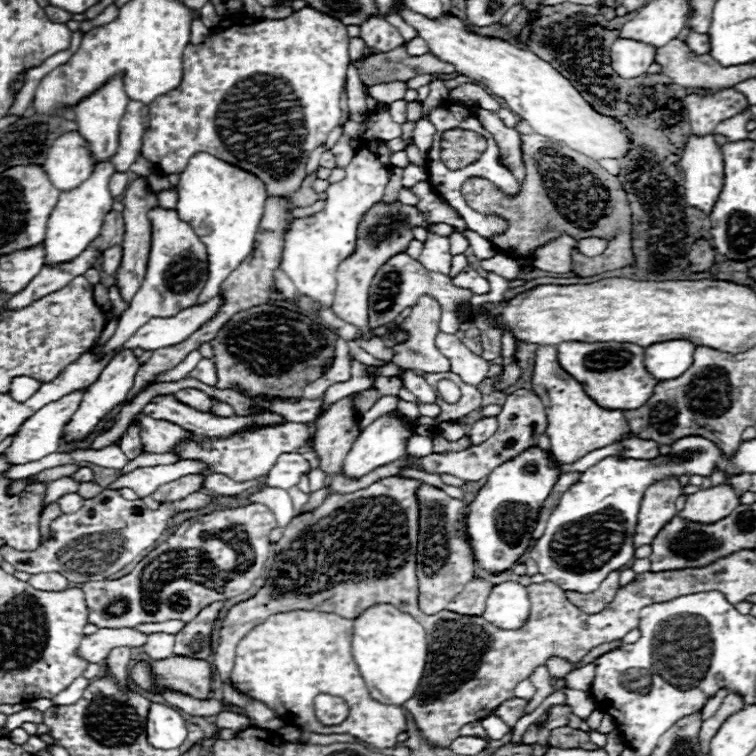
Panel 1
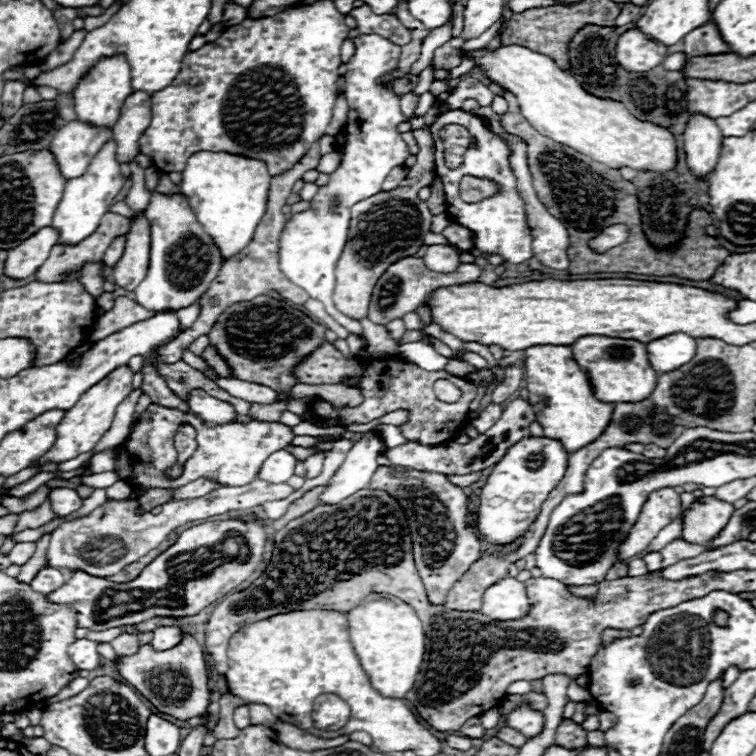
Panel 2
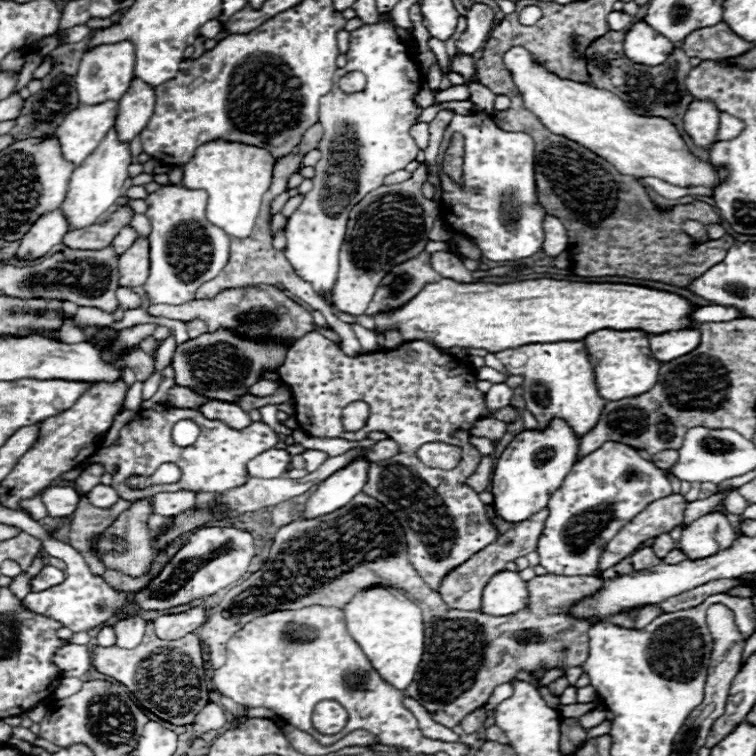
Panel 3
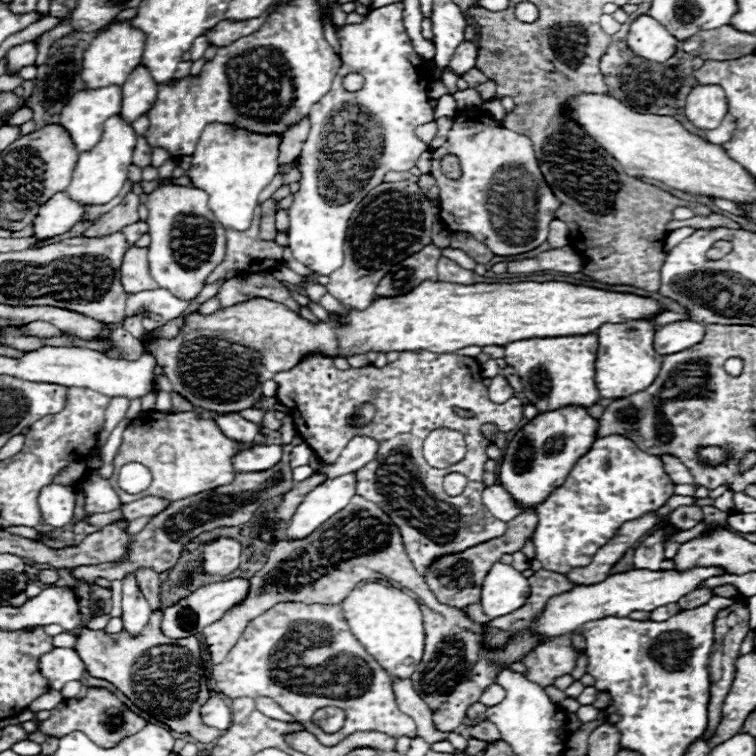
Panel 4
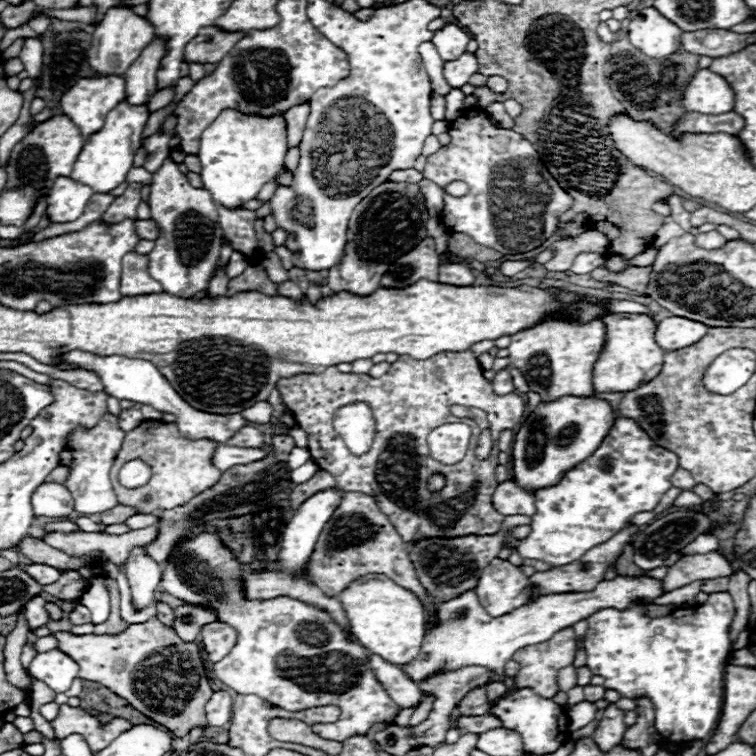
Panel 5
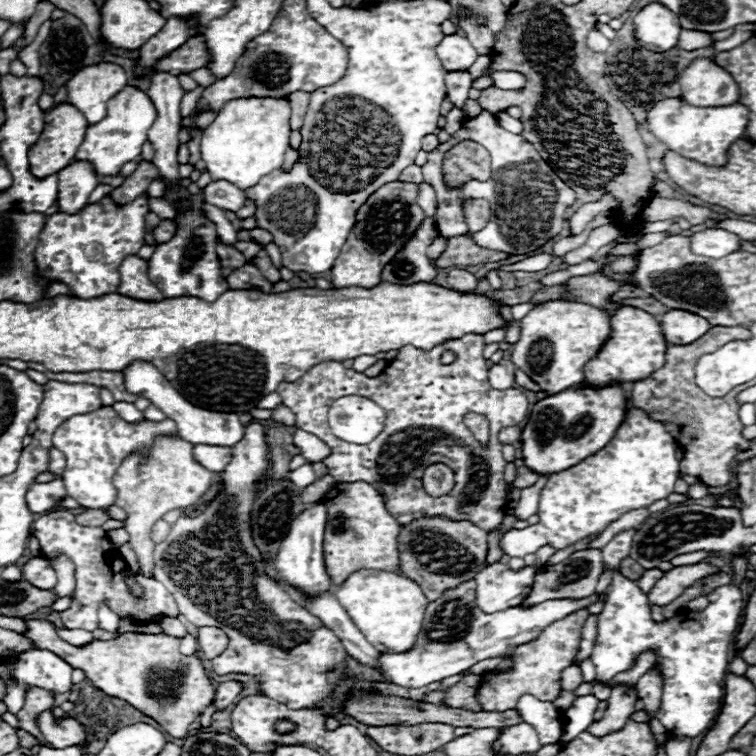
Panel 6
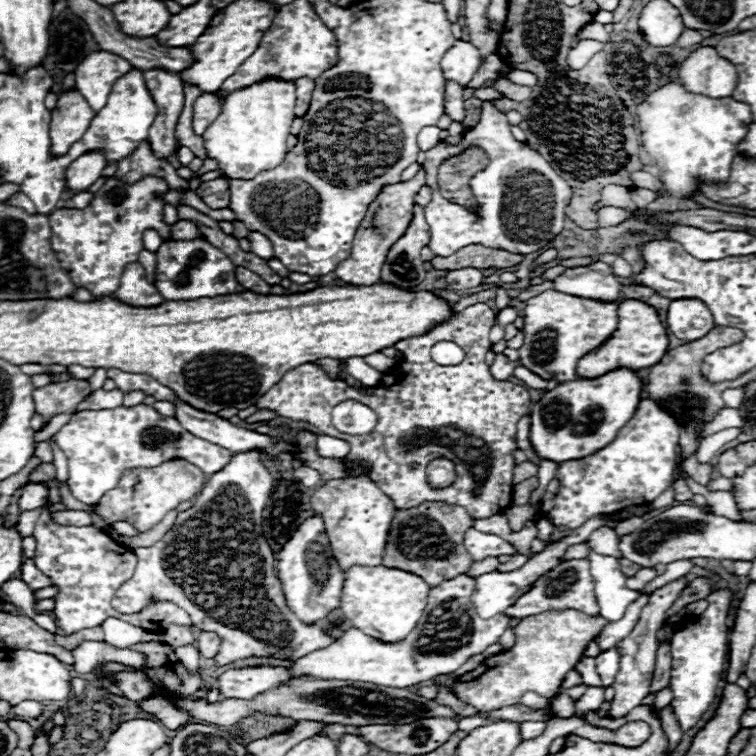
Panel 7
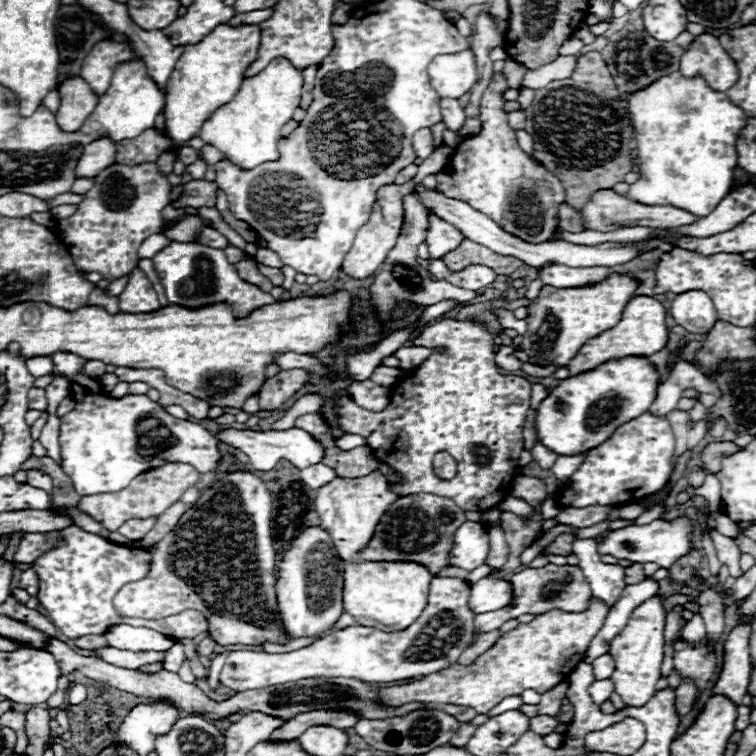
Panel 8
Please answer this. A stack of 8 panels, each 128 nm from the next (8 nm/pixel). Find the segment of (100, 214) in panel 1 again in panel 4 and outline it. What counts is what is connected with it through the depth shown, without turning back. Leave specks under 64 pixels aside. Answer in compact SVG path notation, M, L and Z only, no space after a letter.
M120 116L108 118L108 124L104 124L100 144L96 144L92 150L80 154L66 194L84 206L102 206L102 204L110 202L114 196L118 196L120 188L128 180L128 166L132 164L134 146L136 146L136 134L134 134L132 126L126 124Z

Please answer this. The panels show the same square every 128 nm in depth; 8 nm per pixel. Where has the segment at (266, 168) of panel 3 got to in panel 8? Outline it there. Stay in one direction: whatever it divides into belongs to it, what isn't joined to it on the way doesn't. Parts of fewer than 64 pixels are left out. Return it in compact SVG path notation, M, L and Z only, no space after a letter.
M272 60L264 72L246 78L244 84L240 84L240 92L236 92L234 100L220 106L202 124L198 136L206 144L218 148L226 160L244 170L252 170L264 162L278 160L278 140L282 138L282 126L292 120L292 114L300 104L302 84L302 72L298 72L288 60Z

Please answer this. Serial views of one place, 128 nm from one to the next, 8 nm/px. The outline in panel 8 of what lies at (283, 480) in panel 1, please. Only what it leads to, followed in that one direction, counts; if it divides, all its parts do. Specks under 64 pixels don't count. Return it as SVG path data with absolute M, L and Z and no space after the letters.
M56 354L52 356L54 364L58 370L62 370L70 382L72 382L72 398L78 402L78 406L60 418L60 448L62 448L62 470L70 476L74 490L80 496L92 496L92 494L102 494L102 492L118 492L122 488L126 488L138 474L150 470L150 468L158 468L166 462L184 462L194 466L198 472L206 474L206 472L214 472L220 464L222 464L222 452L218 450L218 442L216 438L202 428L200 424L188 422L188 420L178 420L174 416L170 416L158 402L152 402L148 396L140 394L140 396L132 396L126 394L120 400L108 398L100 386L100 382L96 378L88 378L82 376L78 370L82 364L86 364L86 360L74 356L74 354Z

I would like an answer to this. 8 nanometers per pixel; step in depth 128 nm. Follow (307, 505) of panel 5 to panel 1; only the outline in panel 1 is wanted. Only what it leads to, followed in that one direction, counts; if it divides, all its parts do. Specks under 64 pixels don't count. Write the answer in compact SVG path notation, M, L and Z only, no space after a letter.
M392 412L382 414L370 426L366 426L364 432L352 444L352 448L350 448L350 452L344 460L344 476L360 478L360 476L372 472L378 466L384 466L384 464L390 464L390 462L402 458L406 454L406 440L412 434L414 434L414 430L406 428L398 416L392 416Z

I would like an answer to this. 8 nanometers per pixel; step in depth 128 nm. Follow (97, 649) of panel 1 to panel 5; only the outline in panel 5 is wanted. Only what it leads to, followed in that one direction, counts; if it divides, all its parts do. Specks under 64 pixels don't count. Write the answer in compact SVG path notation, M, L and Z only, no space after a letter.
M60 650L40 652L34 656L28 672L46 682L54 692L66 692L78 676L78 664Z

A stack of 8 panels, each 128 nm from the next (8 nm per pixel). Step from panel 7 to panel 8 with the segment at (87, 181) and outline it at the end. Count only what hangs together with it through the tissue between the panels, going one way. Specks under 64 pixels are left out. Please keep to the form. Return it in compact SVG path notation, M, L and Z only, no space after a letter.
M100 138L84 148L78 164L76 164L76 178L92 178L100 174L104 168L114 164L116 144L110 138Z

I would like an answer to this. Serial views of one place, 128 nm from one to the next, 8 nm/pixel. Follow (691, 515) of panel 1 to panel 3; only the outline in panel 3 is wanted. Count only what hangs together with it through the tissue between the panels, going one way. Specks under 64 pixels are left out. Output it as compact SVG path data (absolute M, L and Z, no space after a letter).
M716 510L694 520L678 540L678 548L682 548L690 560L706 558L716 554L722 548L728 548L736 540L736 532L726 516L726 512Z

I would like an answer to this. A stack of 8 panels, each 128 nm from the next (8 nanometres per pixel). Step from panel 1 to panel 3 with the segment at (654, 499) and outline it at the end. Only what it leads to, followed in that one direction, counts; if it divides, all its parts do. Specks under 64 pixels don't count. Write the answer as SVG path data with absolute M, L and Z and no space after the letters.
M672 494L672 496L666 496L664 500L656 500L652 504L648 504L648 508L644 508L644 512L640 512L632 522L628 522L614 540L610 540L610 544L604 548L602 552L602 558L600 558L600 566L598 566L598 572L618 564L620 560L632 556L638 548L642 548L642 544L650 538L656 538L660 534L666 534L670 532L674 526L682 524L682 516L684 516L684 506L686 506L686 500L682 494Z

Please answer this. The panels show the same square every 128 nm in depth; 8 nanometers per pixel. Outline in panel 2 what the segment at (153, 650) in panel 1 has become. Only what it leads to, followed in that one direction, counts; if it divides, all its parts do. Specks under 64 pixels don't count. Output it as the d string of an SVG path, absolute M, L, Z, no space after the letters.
M160 626L152 632L152 648L156 650L168 650L168 648L174 648L178 642L180 642L180 628L178 626Z

